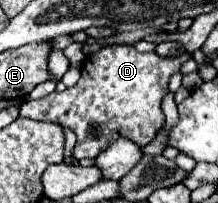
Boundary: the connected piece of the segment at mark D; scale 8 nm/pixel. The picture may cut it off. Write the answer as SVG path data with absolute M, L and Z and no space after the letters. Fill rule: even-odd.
M106 46L84 60L82 76L76 86L64 92L52 92L40 100L26 100L20 106L20 116L50 120L70 128L76 134L76 146L72 150L74 160L96 158L120 136L132 138L138 146L146 146L164 126L160 102L168 92L168 78L180 72L180 66L188 58L190 54L160 58L156 52L140 54L134 46Z

